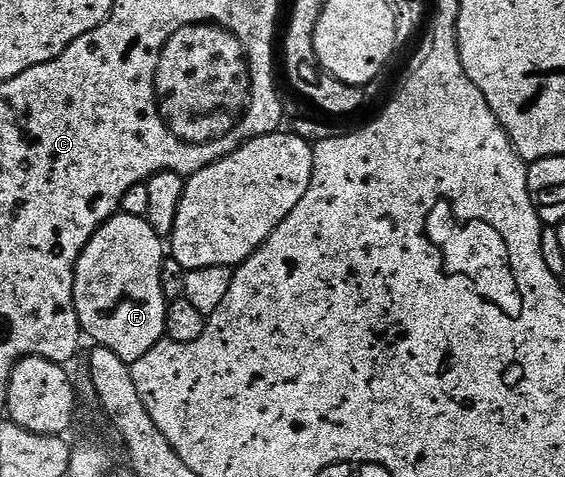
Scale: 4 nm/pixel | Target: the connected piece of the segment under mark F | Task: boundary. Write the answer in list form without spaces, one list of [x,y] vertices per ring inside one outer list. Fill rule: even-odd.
[[[121,212],[104,222],[90,238],[76,264],[74,307],[83,336],[93,337],[96,345],[110,347],[110,351],[114,351],[118,359],[129,363],[142,359],[146,351],[165,340],[164,324],[168,310],[168,301],[162,291],[162,263],[165,256],[165,242],[145,218]]]

